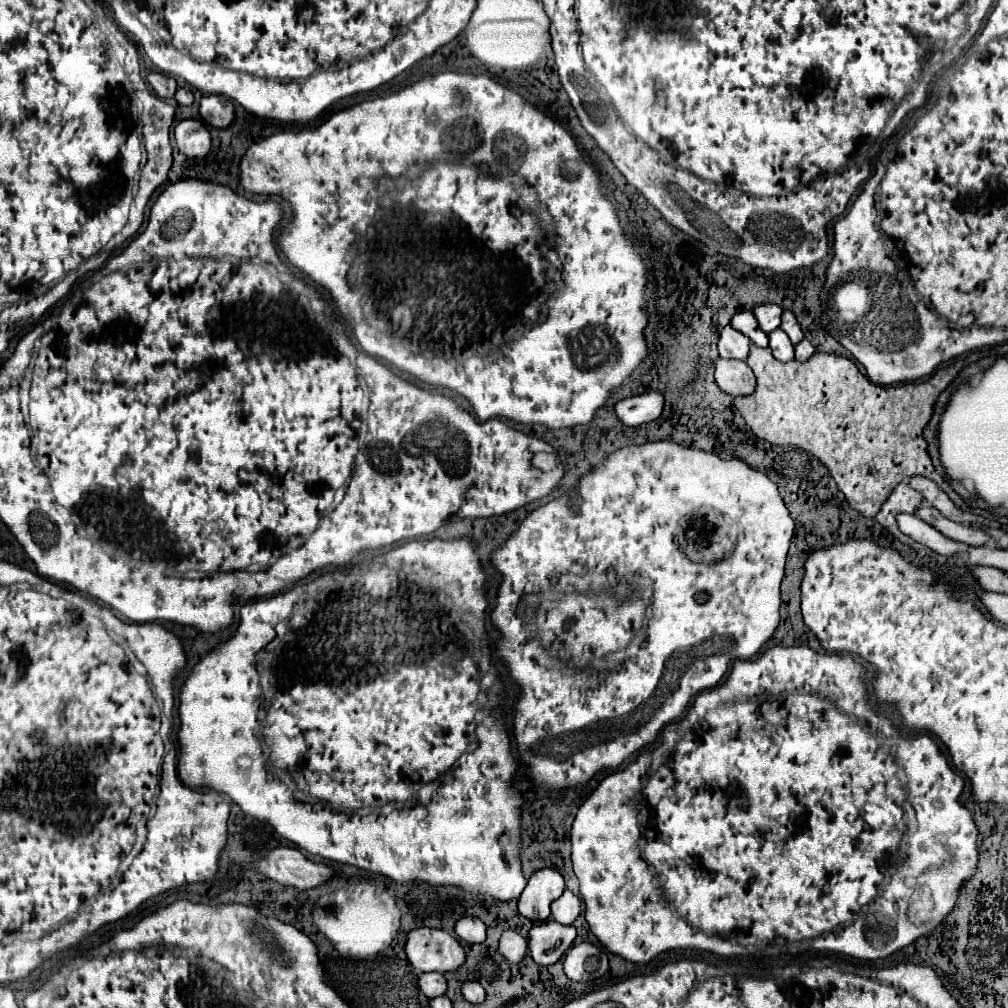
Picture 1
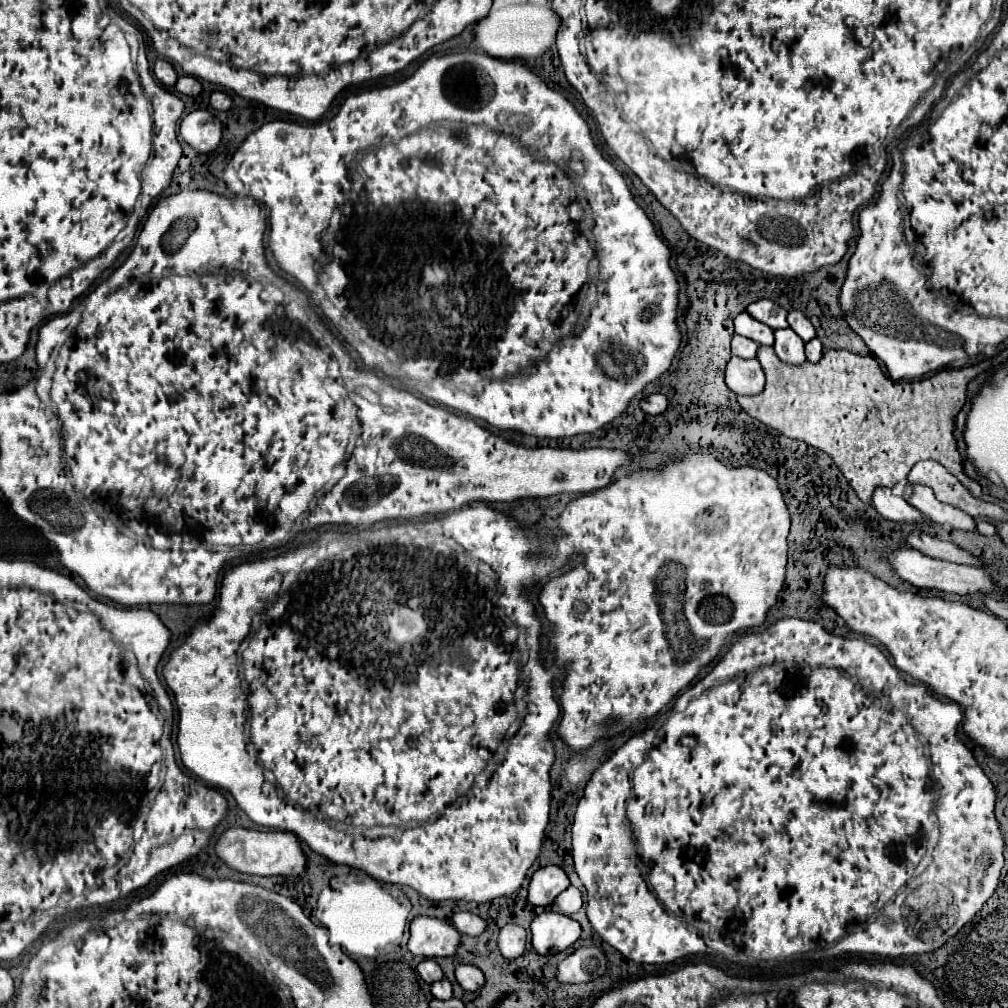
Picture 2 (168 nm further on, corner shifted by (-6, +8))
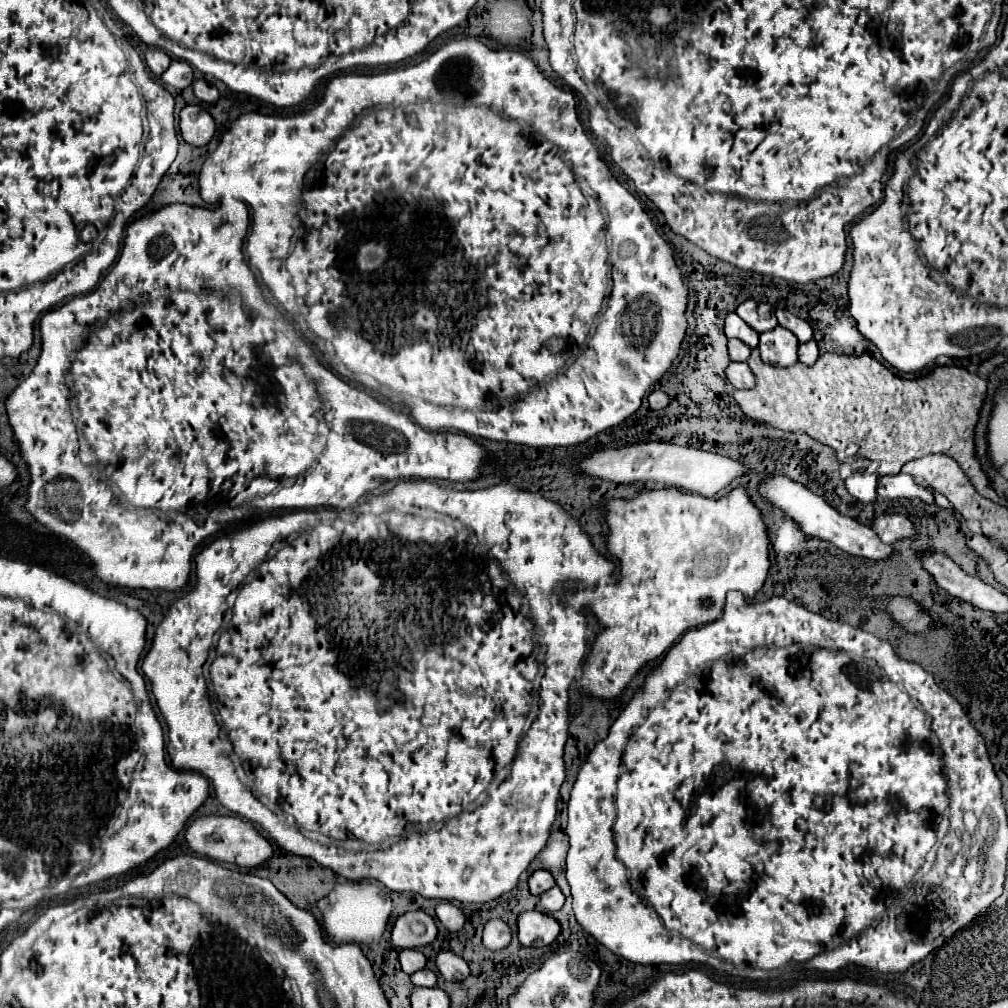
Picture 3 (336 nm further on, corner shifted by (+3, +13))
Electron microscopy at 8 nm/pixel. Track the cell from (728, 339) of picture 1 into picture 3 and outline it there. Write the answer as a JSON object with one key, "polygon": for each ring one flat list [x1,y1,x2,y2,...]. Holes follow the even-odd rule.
{"polygon":[[728,340,728,354,732,362,746,362,750,358,752,348,746,346,742,340]]}

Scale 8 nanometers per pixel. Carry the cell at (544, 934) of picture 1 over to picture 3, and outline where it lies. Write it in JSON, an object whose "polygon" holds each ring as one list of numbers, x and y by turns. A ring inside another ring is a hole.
{"polygon":[[532,910,518,916,518,940,522,942,522,946,548,946,556,940,558,934,560,924,550,914]]}

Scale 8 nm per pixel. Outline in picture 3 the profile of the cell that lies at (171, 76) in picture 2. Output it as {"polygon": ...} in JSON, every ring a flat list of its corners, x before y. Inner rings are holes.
{"polygon":[[158,48,148,50,148,52,144,54,144,58,146,58,146,64,148,64,148,68,152,70,154,76,162,76,162,72,164,72,164,70,170,66,170,62,172,62,172,58,170,58,166,52,158,50]]}

